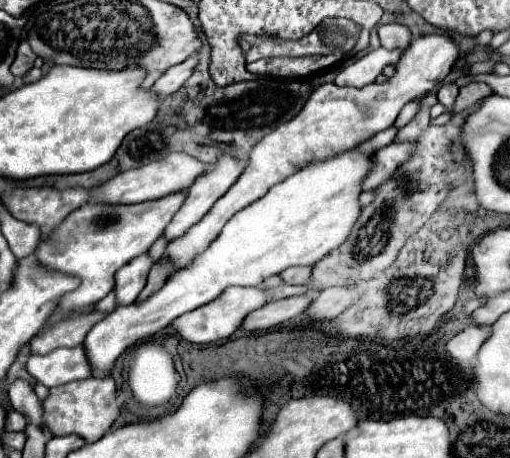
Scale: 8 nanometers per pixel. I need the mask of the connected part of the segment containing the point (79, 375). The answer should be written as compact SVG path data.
M82 347L56 349L42 357L32 355L26 363L26 371L32 375L34 383L42 383L48 389L60 387L68 381L92 377Z

